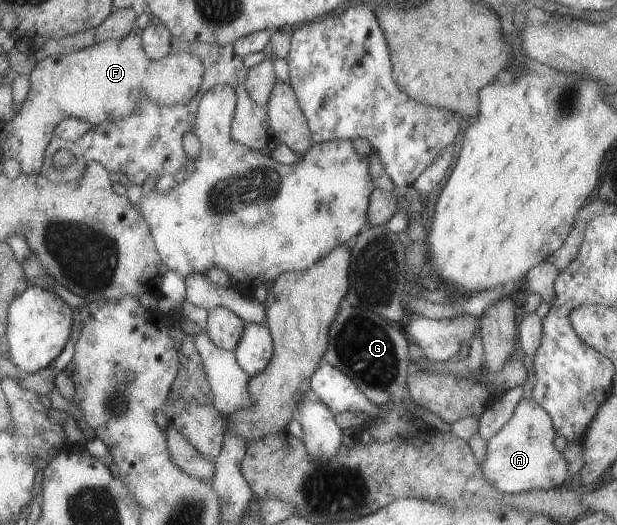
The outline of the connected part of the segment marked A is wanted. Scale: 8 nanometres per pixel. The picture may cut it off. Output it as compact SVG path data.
M521 399L512 417L486 443L484 459L479 464L482 477L500 493L520 493L530 489L544 491L558 488L569 477L567 461L554 447L555 429L550 416L532 399Z

